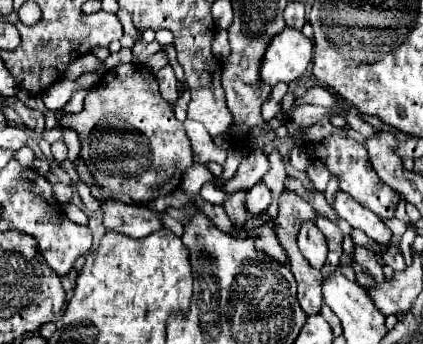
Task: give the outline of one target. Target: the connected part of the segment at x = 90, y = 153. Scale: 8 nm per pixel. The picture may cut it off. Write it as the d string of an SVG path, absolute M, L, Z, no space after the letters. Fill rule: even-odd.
M134 62L106 72L104 78L86 94L82 112L64 116L60 124L72 128L78 134L82 144L82 160L90 164L98 184L102 184L102 190L114 196L128 194L136 202L148 202L156 196L166 196L180 186L182 174L192 164L192 146L184 124L176 120L172 108L162 100L154 74L146 68L138 68Z

